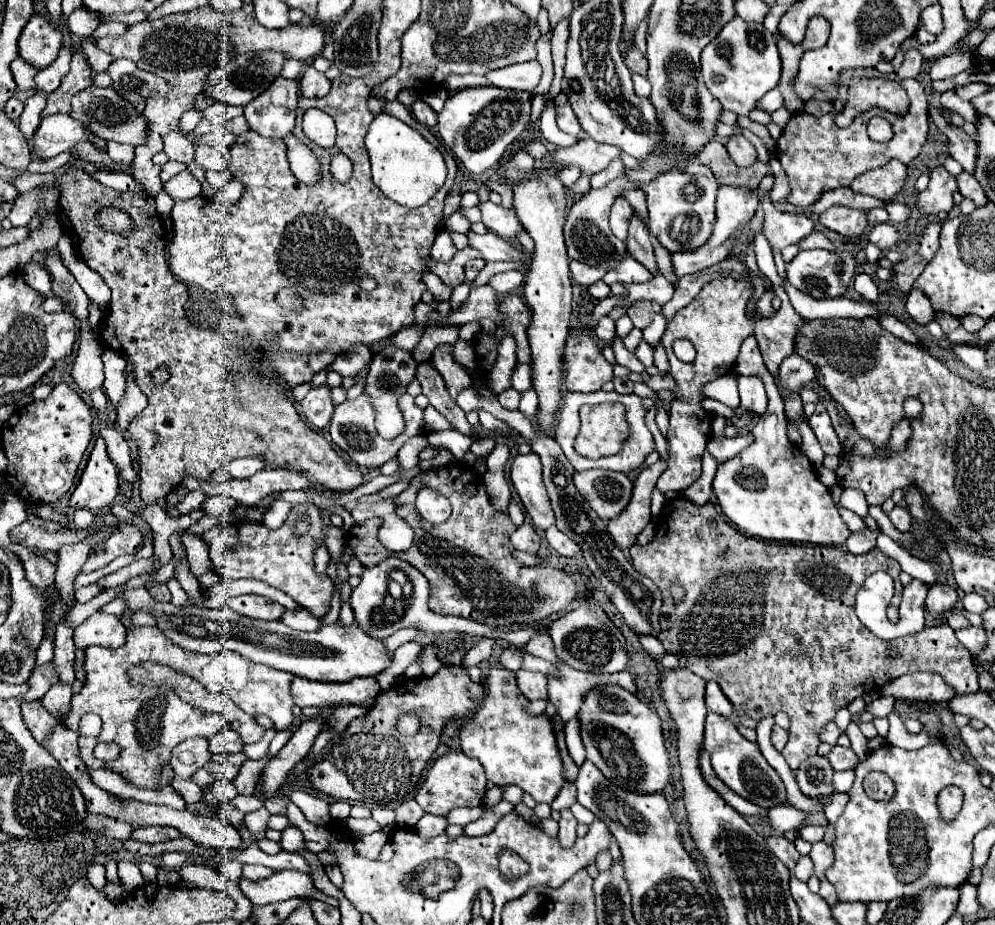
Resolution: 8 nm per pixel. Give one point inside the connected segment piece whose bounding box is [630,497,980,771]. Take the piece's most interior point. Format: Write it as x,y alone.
774,625

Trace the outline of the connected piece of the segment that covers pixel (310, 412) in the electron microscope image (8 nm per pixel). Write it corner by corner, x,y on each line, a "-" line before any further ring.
322,385
316,389
310,389
308,395
302,399
302,409
308,417
308,421
318,427
324,429
326,425
330,425
330,417
334,413
334,403
330,397
330,387

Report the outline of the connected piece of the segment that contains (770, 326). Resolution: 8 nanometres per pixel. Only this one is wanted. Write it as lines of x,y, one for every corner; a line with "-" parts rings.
778,285
774,287
774,293
782,299
782,307
776,311
774,317
770,319
758,319
756,313
750,315
754,323
754,337
758,341
758,347
762,353
768,353
764,359
768,371
776,379
780,361
788,357
788,353
794,351
796,347
796,335
804,327
806,319
802,319
790,305
788,295
784,293
784,287

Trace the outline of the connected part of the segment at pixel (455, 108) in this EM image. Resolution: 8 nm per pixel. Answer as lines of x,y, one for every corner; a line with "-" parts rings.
476,87
456,91
438,115
438,135
452,149
470,173
484,173
500,163
506,149
530,121
530,93
506,91
500,87

